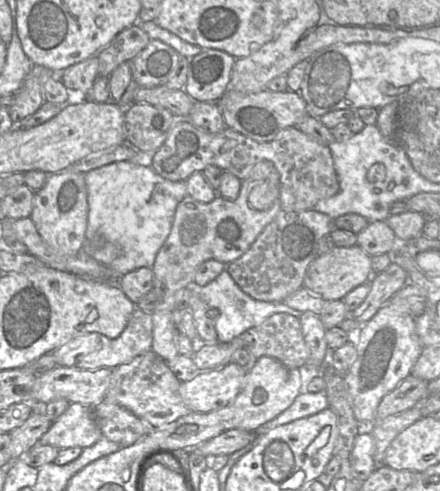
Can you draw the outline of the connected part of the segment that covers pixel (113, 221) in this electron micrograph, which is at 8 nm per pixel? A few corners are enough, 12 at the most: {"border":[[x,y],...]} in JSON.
{"border":[[120,161],[85,173],[91,257],[152,268],[187,180]]}

